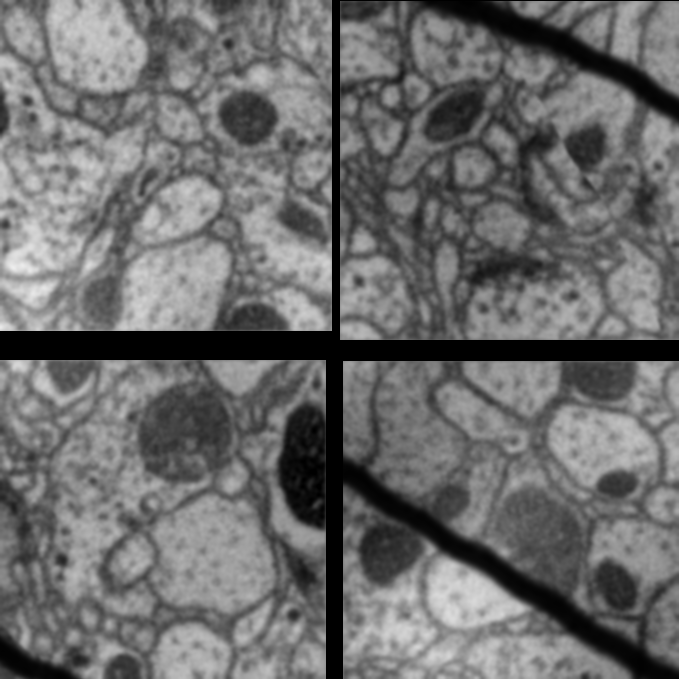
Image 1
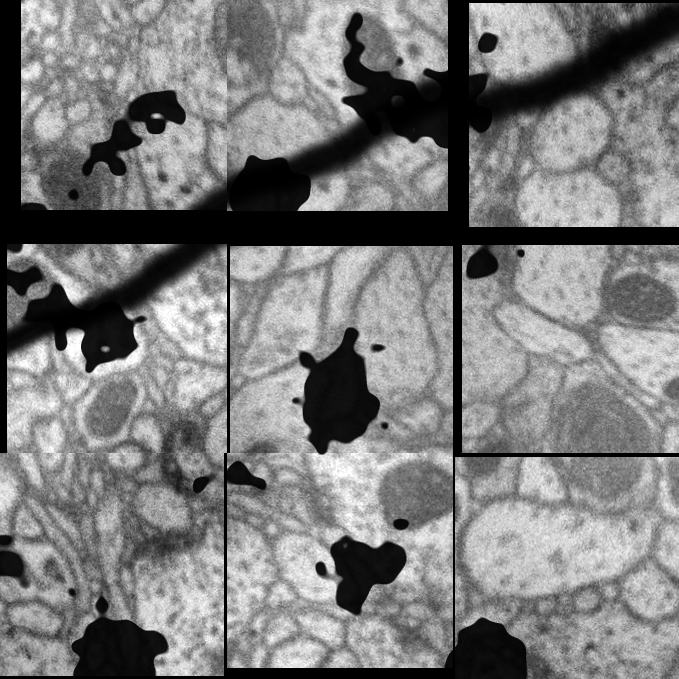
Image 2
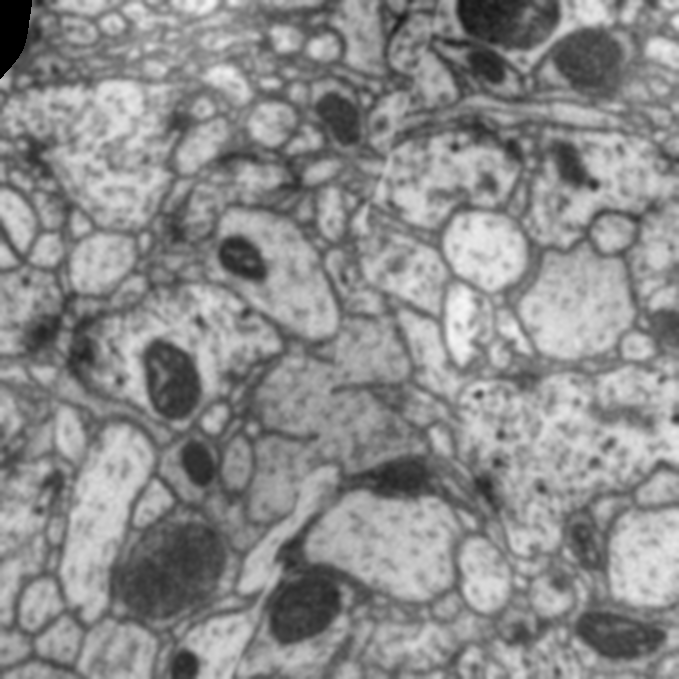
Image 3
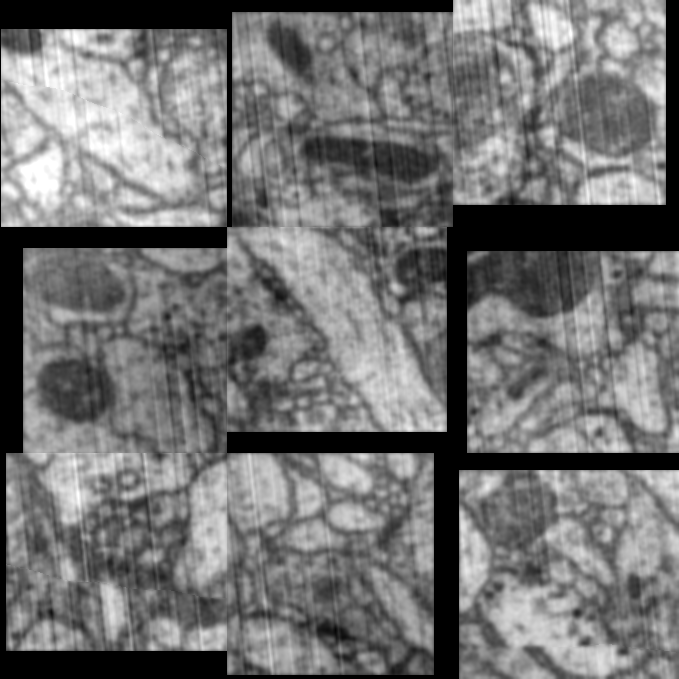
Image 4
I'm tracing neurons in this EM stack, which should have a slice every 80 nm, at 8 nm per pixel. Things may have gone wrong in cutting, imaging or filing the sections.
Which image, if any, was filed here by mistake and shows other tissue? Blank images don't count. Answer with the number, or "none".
4

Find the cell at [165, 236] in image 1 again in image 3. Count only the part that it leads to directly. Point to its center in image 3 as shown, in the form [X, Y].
[486, 575]

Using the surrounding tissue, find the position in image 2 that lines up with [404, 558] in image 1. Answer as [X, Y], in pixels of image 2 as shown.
[433, 505]

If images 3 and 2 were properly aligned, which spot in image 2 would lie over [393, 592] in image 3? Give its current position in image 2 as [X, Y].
[625, 222]

